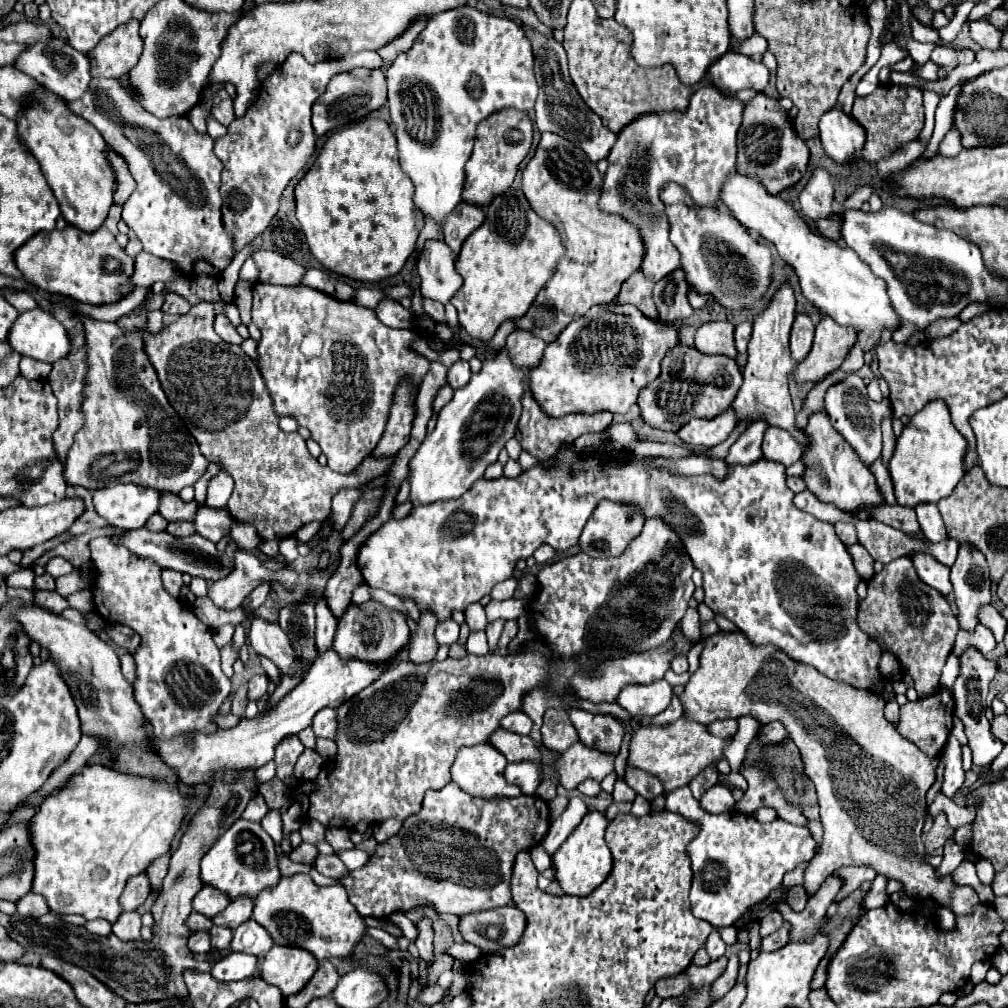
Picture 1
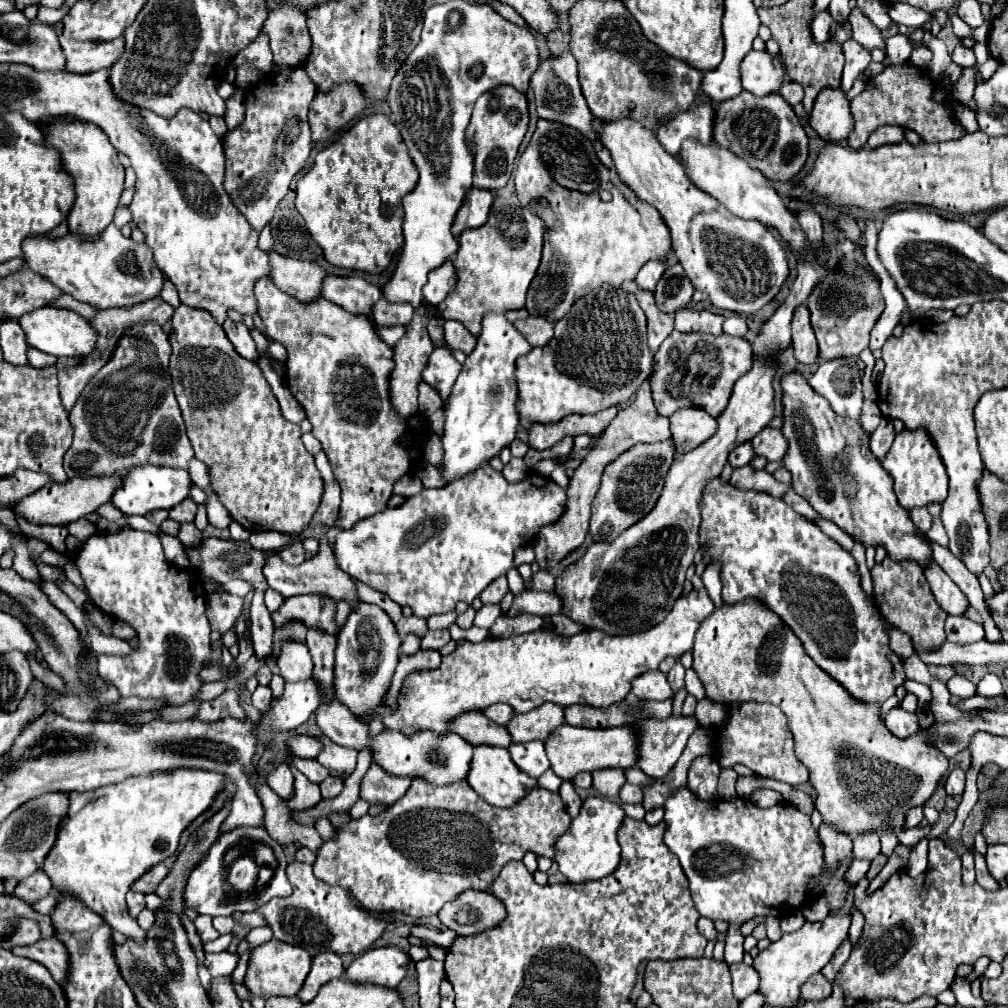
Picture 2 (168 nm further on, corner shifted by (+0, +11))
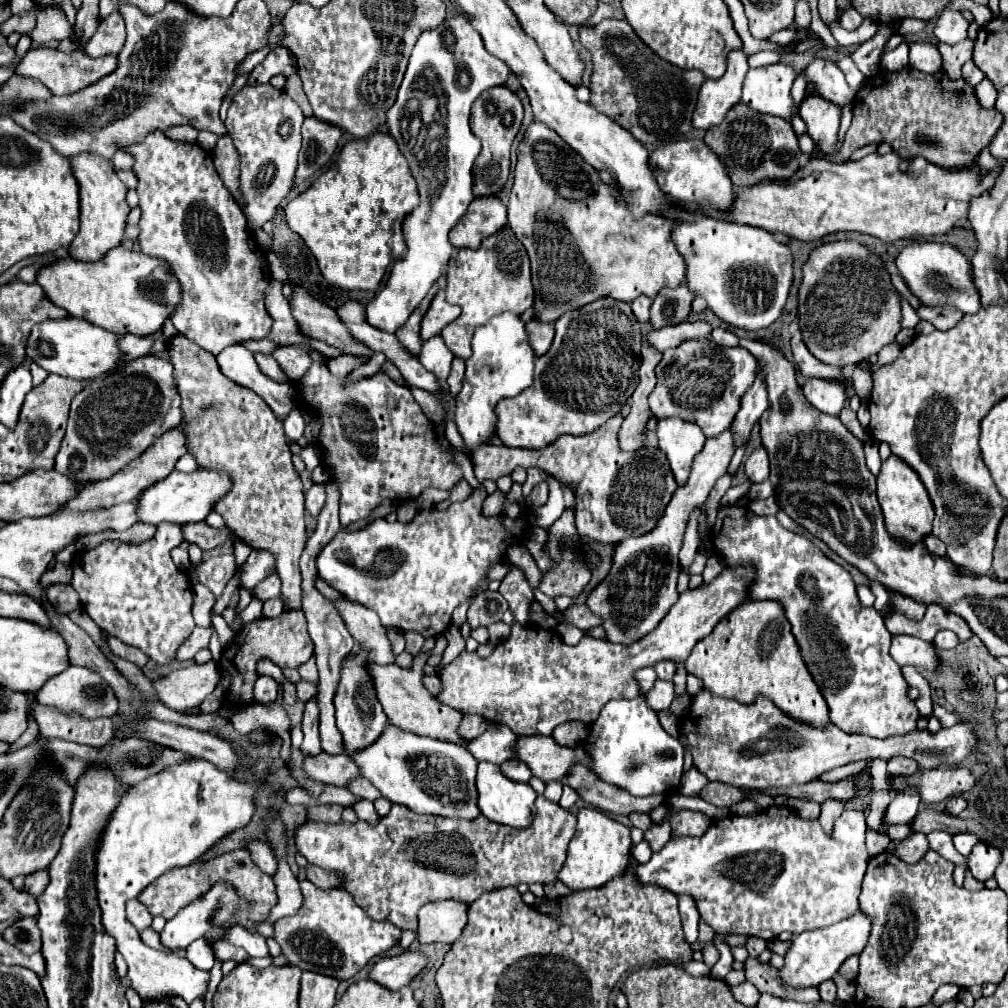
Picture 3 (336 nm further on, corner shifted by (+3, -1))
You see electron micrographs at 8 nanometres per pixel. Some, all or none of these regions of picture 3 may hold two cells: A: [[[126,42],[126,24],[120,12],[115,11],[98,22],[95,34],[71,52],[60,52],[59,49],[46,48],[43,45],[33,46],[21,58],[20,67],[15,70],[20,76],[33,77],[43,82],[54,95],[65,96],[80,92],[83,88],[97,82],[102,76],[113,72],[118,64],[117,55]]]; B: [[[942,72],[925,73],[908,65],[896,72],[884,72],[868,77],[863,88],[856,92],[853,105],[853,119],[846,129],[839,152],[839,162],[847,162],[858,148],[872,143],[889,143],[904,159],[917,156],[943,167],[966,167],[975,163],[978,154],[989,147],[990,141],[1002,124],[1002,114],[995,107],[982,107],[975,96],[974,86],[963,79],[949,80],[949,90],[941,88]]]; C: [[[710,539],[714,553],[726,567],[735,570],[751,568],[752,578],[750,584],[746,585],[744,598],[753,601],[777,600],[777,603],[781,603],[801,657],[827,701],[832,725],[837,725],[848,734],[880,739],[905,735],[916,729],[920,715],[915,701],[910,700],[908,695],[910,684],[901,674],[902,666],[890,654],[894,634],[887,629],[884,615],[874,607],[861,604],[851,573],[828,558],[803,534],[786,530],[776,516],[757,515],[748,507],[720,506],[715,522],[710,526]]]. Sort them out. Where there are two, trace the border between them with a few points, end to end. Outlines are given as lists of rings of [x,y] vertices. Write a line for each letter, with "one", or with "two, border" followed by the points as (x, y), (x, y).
A: two, border (81, 48), (85, 54), (92, 57), (106, 54), (115, 55)
B: one
C: one

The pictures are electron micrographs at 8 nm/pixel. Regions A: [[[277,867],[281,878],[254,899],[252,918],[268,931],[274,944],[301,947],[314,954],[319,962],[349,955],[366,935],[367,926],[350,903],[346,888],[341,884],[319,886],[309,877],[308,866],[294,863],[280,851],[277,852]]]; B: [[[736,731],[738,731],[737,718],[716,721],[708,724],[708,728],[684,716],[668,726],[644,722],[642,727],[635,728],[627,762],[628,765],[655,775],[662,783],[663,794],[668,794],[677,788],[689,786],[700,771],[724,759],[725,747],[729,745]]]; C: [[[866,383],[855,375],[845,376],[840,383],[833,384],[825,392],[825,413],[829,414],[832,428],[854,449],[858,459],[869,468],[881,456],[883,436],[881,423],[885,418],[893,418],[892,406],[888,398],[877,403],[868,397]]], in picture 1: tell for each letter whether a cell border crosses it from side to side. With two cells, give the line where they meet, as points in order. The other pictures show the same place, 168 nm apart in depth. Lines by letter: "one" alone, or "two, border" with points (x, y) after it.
A: two, border (308, 874), (295, 872), (281, 876)
B: two, border (707, 730), (720, 737), (729, 737), (731, 739)
C: one

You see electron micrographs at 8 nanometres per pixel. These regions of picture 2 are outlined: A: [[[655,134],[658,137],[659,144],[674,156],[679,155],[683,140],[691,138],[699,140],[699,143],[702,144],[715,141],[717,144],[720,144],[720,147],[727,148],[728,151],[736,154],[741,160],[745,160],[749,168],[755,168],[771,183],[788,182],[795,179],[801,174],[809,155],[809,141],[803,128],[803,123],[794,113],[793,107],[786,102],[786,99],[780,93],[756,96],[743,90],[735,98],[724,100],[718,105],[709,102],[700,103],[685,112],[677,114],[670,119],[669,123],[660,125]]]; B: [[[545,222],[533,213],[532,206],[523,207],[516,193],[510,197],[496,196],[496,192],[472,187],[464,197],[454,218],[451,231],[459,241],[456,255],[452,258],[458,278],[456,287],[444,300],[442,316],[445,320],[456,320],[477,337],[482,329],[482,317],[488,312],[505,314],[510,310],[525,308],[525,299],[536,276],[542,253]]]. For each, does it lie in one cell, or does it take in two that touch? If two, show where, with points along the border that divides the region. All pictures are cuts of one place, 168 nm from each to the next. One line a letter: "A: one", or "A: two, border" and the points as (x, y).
A: two, border (715, 105), (714, 121), (712, 123), (713, 140)
B: two, border (496, 196), (489, 210), (487, 220), (477, 227), (466, 229), (457, 239)

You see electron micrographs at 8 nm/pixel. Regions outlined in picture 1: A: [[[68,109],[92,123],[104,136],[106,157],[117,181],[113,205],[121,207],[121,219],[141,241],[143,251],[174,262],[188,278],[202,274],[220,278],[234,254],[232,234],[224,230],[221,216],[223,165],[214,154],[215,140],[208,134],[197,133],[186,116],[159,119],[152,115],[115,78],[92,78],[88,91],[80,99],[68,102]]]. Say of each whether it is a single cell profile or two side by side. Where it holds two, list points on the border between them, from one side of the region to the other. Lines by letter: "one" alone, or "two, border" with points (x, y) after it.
A: two, border (107, 148), (110, 147), (123, 158), (135, 181), (135, 187), (121, 208)

